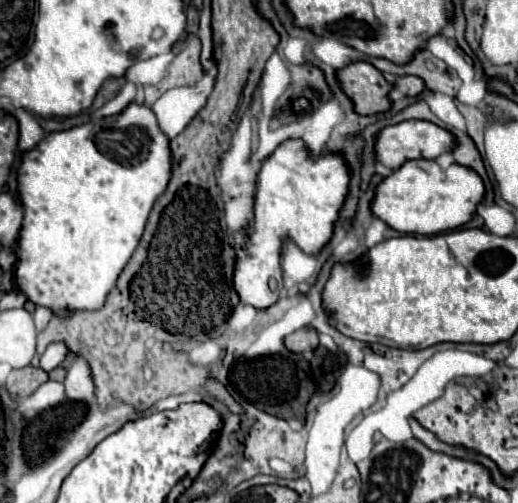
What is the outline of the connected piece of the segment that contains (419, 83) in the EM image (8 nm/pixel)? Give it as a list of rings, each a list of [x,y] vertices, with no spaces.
[[[402,76],[394,82],[394,88],[408,94],[408,96],[420,96],[426,90],[426,84],[418,76]]]

